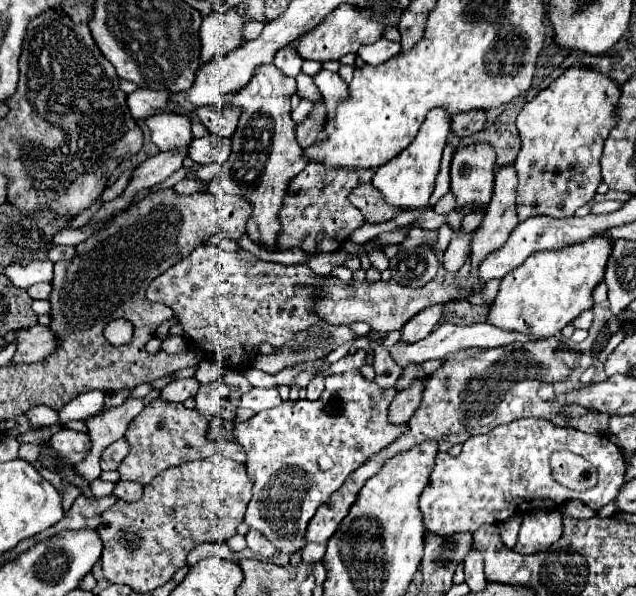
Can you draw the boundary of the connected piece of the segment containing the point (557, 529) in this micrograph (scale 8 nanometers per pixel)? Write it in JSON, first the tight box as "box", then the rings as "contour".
{"box":[512,510,562,554],"contour":[[[536,510],[524,516],[518,542],[512,548],[518,554],[544,552],[562,536],[562,514],[558,510]]]}

